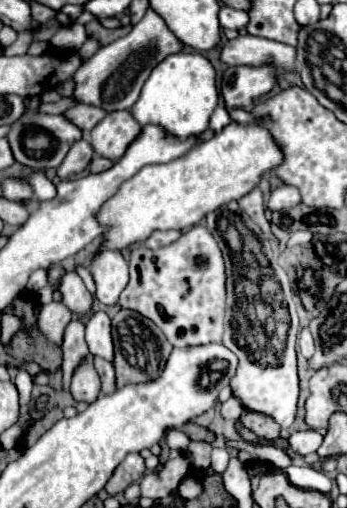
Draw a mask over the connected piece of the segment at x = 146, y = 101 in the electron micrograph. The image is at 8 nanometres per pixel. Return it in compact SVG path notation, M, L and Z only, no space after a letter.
M177 52L161 60L149 74L131 114L139 124L159 124L167 132L187 138L203 132L217 106L215 70L199 52Z

